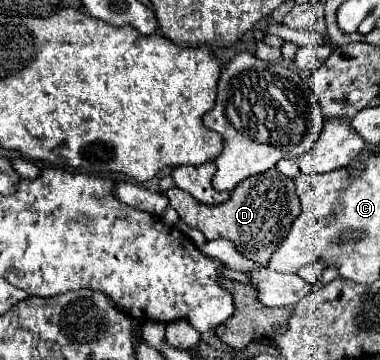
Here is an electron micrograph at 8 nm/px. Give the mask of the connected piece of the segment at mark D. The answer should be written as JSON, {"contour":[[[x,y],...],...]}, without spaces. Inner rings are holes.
{"contour":[[[276,168],[246,178],[242,184],[236,186],[230,200],[218,206],[206,206],[190,198],[188,192],[180,188],[172,188],[166,192],[172,208],[178,212],[180,220],[188,226],[200,230],[206,240],[226,238],[236,244],[236,250],[258,264],[268,264],[272,252],[282,244],[286,238],[294,218],[298,218],[298,196],[294,194],[292,178],[278,174]]]}

